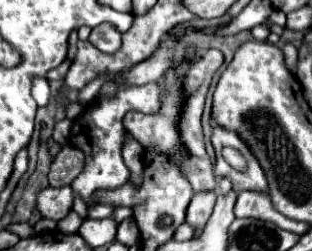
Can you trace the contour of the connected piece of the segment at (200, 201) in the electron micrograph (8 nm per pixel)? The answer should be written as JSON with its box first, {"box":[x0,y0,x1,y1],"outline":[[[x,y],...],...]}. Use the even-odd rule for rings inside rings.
{"box":[186,192,216,234],"outline":[[[200,192],[200,194],[194,194],[194,198],[192,198],[190,206],[188,206],[186,222],[194,224],[198,228],[196,234],[202,232],[202,226],[210,218],[214,204],[216,204],[216,192]]]}

